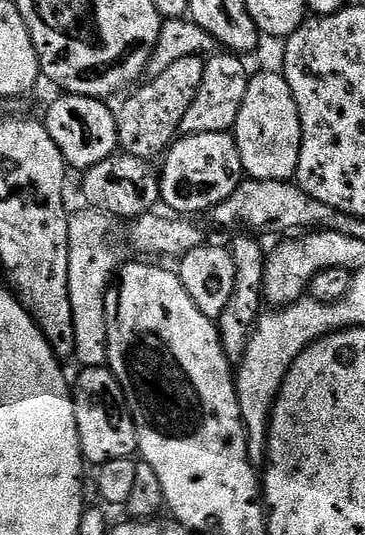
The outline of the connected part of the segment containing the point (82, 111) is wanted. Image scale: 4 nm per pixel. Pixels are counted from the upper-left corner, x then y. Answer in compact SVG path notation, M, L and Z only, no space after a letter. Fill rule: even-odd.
M59 94L59 99L46 111L44 122L46 132L56 141L63 159L71 168L79 167L85 169L104 161L109 155L115 154L119 150L118 146L118 120L113 110L106 108L107 104L100 99L89 99L83 95Z

